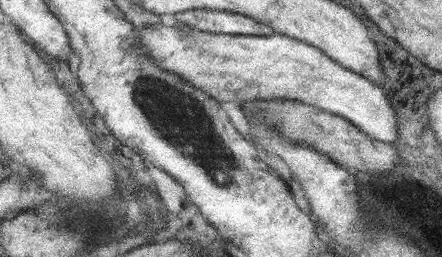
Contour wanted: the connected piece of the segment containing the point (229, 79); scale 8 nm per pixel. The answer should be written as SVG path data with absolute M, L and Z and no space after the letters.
M158 24L142 29L142 44L161 68L186 77L192 84L215 96L220 102L233 101L241 106L243 102L254 99L287 98L342 115L373 139L389 144L389 141L395 141L397 137L397 123L389 107L389 99L385 97L385 91L365 76L343 67L343 64L331 59L322 49L303 40L283 34L266 36L209 33L191 27L180 33L175 26Z

